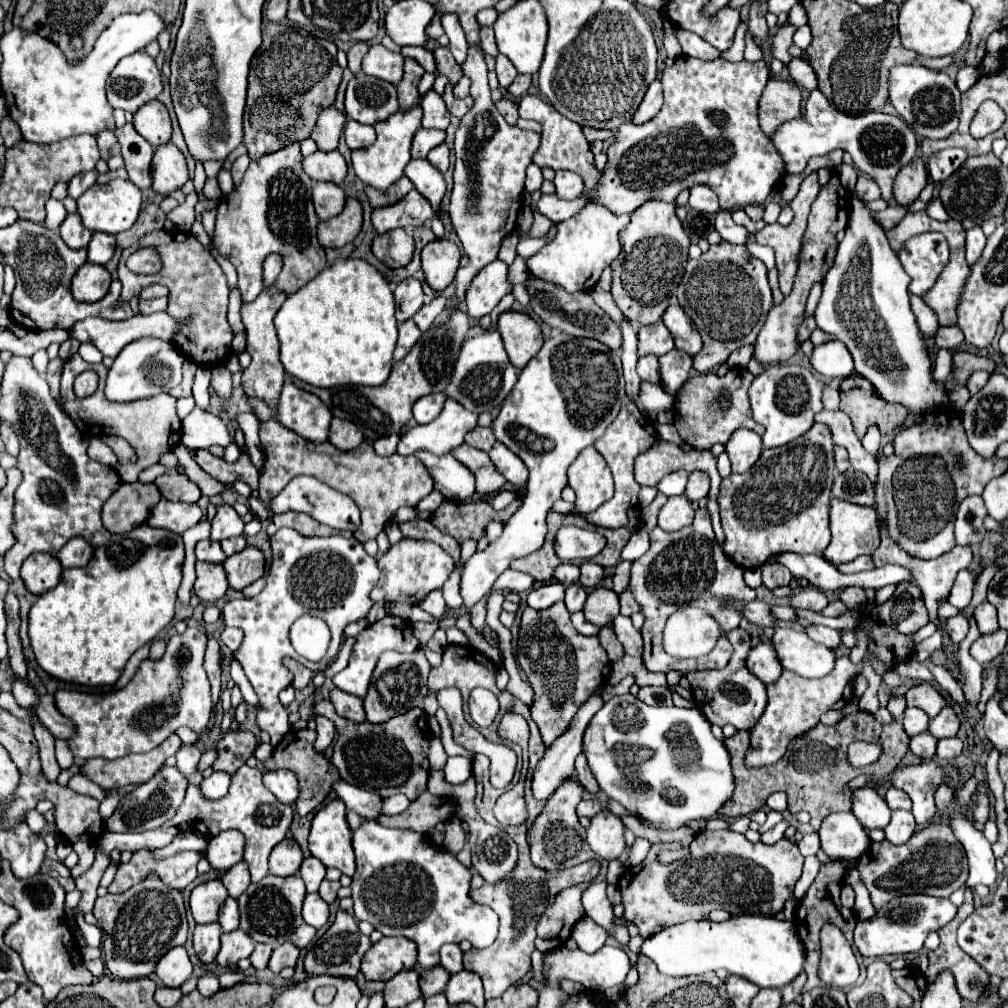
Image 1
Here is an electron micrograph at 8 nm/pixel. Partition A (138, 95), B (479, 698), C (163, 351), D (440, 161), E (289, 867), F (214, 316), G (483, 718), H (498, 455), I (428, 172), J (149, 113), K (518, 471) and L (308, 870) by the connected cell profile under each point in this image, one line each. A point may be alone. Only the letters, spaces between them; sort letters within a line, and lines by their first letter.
A
B G
C
D
E
F
H K
I
J
L

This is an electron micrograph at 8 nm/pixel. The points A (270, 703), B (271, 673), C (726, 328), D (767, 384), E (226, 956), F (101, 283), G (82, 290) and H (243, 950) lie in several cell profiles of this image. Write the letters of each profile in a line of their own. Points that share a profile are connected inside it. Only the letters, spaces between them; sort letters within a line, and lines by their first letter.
A B
C
D
E H
F G

